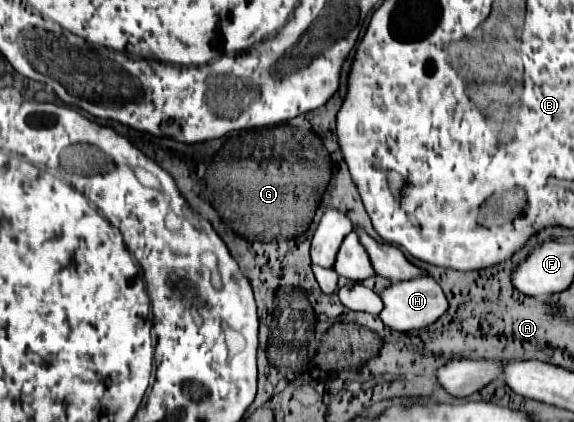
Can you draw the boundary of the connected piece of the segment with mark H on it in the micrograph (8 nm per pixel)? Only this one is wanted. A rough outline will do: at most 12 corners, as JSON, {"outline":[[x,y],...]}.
{"outline":[[428,275],[382,289],[378,317],[394,331],[428,327],[448,309]]}

